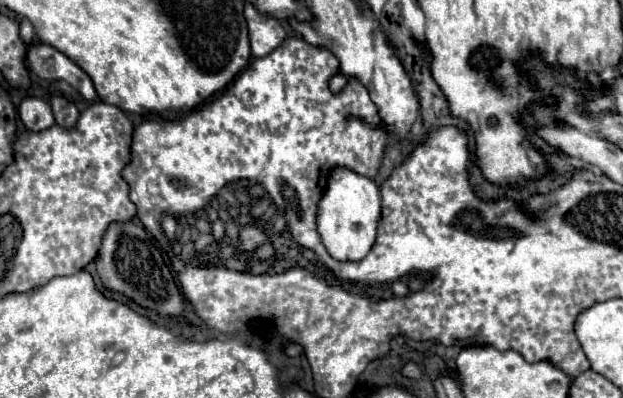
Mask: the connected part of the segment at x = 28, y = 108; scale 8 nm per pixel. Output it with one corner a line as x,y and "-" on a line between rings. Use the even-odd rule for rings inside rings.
37,97
23,99
23,103
19,105
19,117
29,131
43,131
55,125
51,105
45,99
37,99

